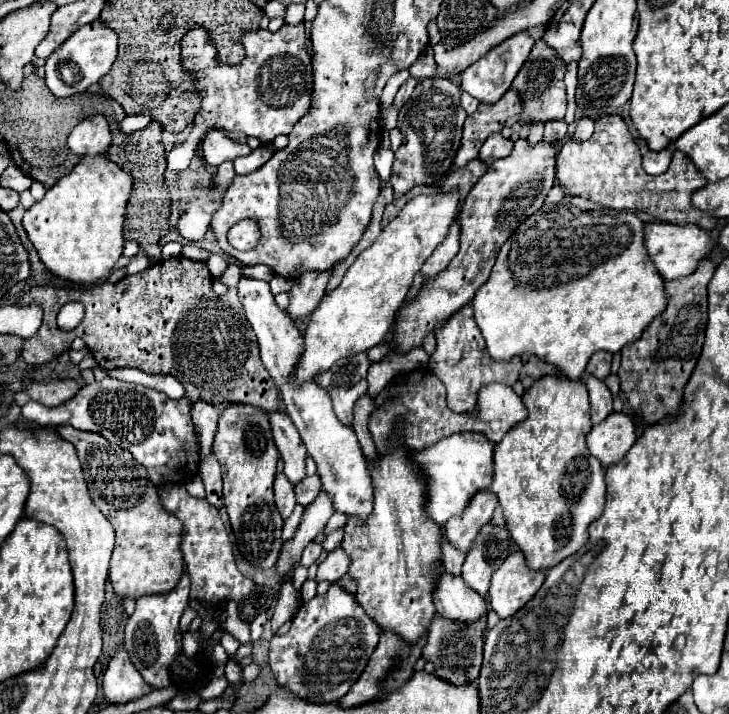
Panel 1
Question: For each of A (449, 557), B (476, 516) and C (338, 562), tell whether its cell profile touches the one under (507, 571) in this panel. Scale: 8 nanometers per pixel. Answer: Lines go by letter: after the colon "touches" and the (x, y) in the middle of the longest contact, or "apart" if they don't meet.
A: apart
B: apart
C: apart

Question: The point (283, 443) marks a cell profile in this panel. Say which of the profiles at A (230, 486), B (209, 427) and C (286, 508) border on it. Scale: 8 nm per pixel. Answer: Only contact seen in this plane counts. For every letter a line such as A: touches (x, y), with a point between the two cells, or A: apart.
A: touches (272, 435)
B: apart
C: touches (288, 478)

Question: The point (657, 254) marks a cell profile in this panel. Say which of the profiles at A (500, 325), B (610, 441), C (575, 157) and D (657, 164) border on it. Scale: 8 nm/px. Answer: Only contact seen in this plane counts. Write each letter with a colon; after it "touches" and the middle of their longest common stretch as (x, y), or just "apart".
A: touches (650, 256)
B: apart
C: touches (684, 224)
D: apart

